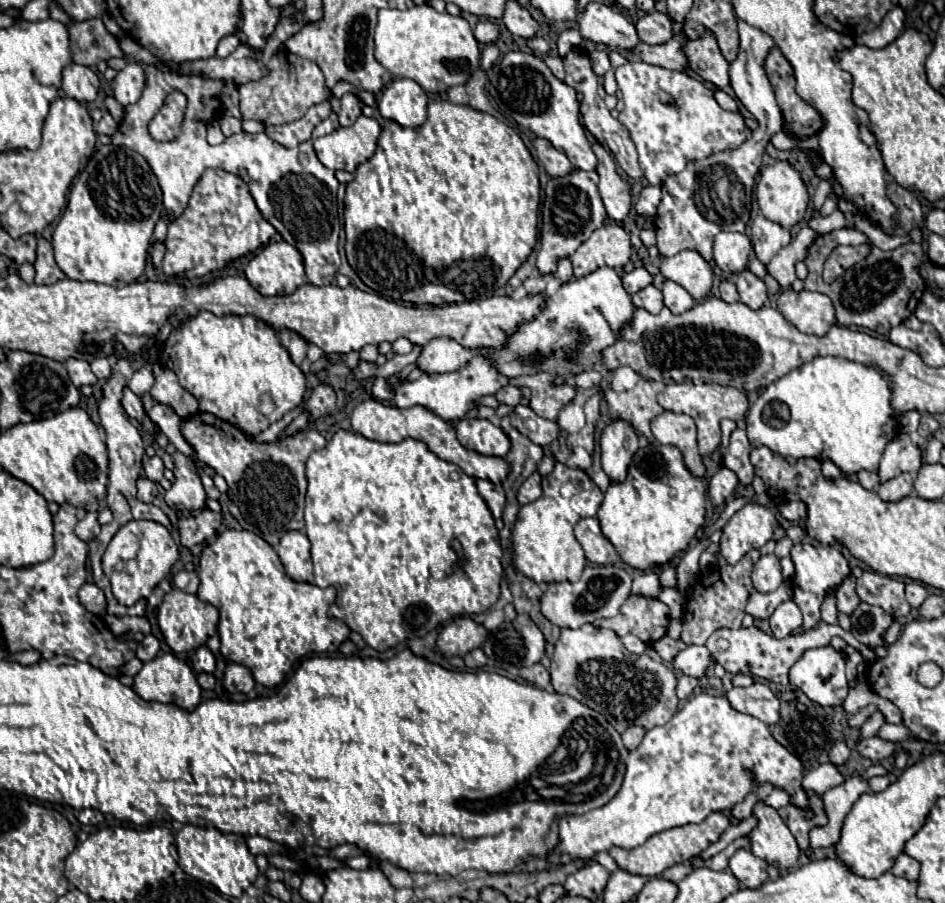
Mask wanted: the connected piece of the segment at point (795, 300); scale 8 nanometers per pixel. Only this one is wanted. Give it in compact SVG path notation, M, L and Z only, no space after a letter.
M785 290L777 300L779 312L801 332L825 336L835 324L835 310L829 296L809 290Z

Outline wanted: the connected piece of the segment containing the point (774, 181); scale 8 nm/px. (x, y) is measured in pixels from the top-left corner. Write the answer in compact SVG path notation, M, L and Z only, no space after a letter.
M789 162L769 164L761 172L761 178L759 178L757 188L755 188L755 196L757 196L757 204L759 204L759 210L763 212L763 216L767 220L773 220L773 222L781 224L783 228L791 228L797 222L801 222L805 218L805 210L809 206L807 186L801 180L801 174Z

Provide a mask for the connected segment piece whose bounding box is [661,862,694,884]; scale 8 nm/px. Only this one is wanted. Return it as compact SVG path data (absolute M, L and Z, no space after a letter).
M685 862L685 864L682 863L675 865L672 868L668 868L661 874L661 877L678 884L681 880L683 880L683 878L685 878L685 876L692 873L693 870L694 868L690 865L690 863Z

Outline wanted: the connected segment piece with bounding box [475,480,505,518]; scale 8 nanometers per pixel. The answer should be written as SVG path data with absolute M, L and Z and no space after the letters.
M475 480L477 488L479 488L479 494L485 498L489 510L493 512L495 518L501 518L501 512L503 512L503 506L505 506L505 492L503 492L503 486L497 486L489 480Z

